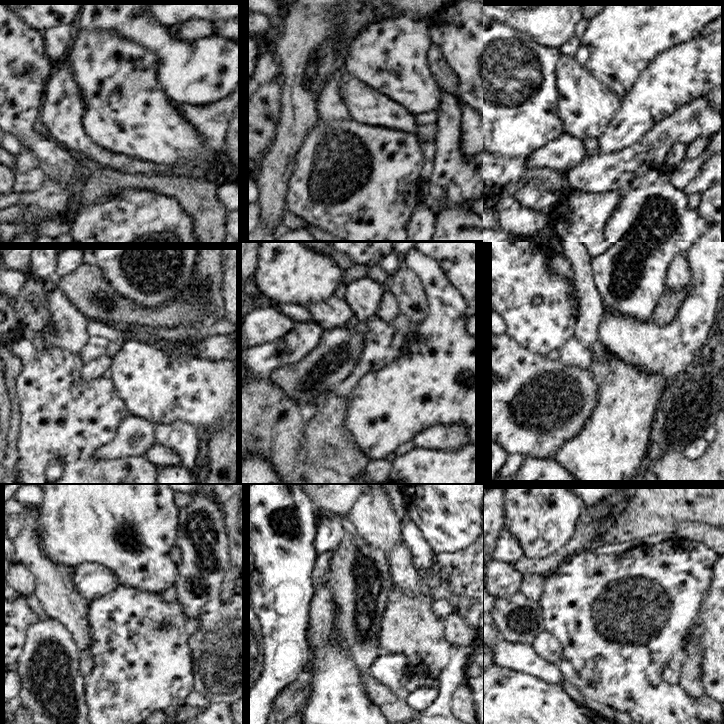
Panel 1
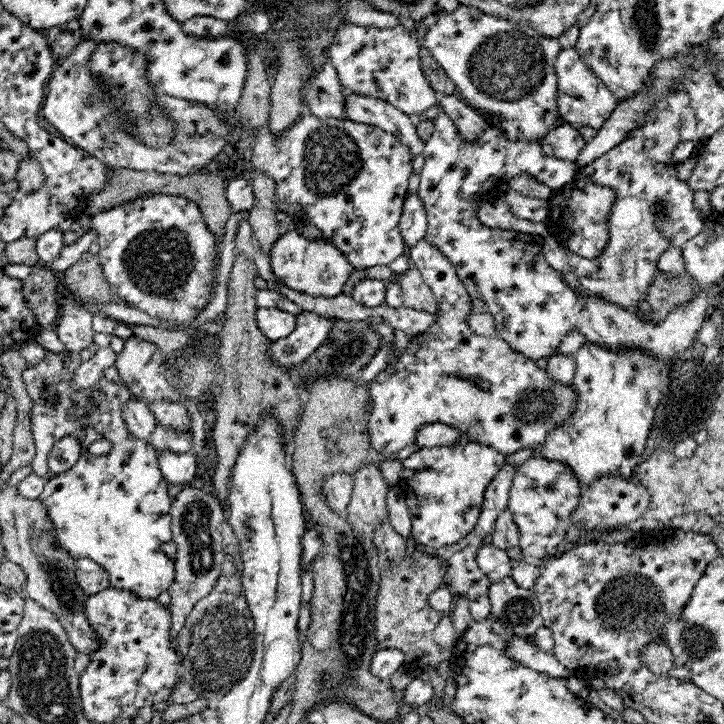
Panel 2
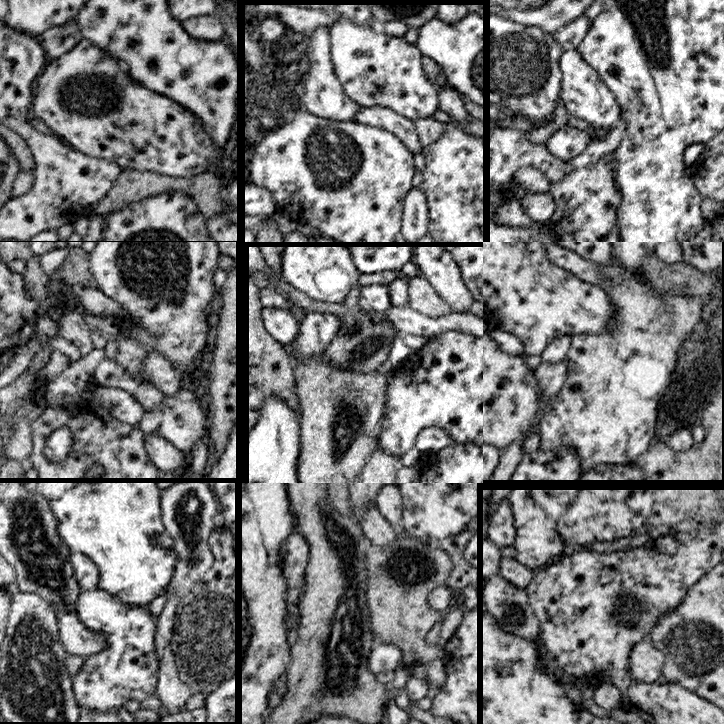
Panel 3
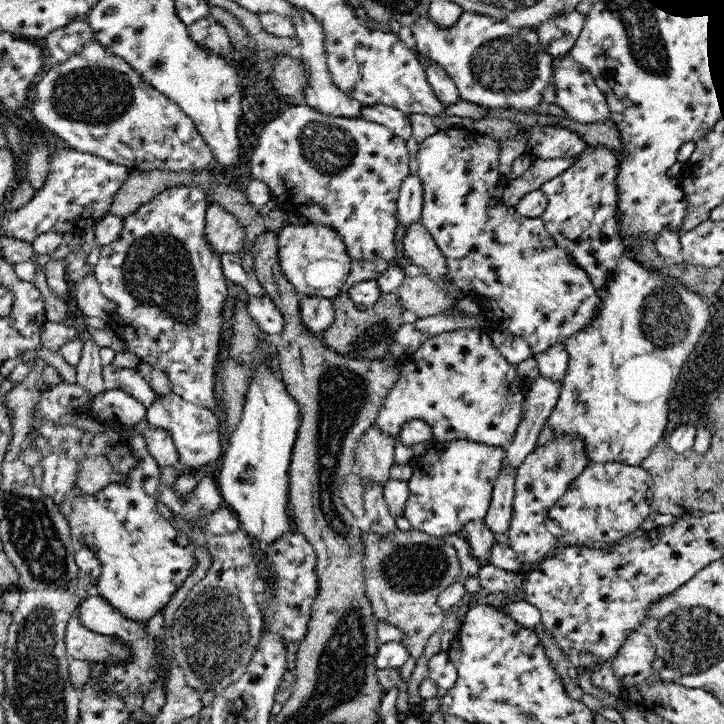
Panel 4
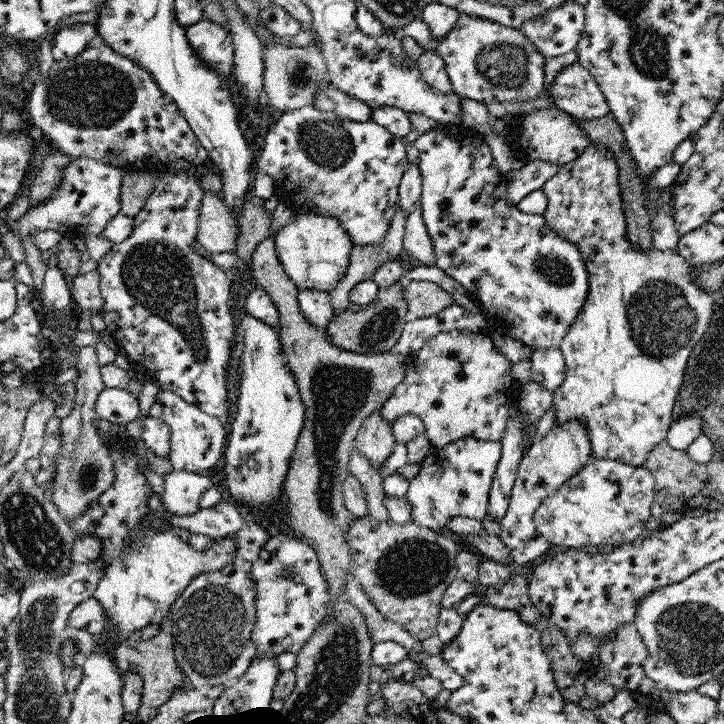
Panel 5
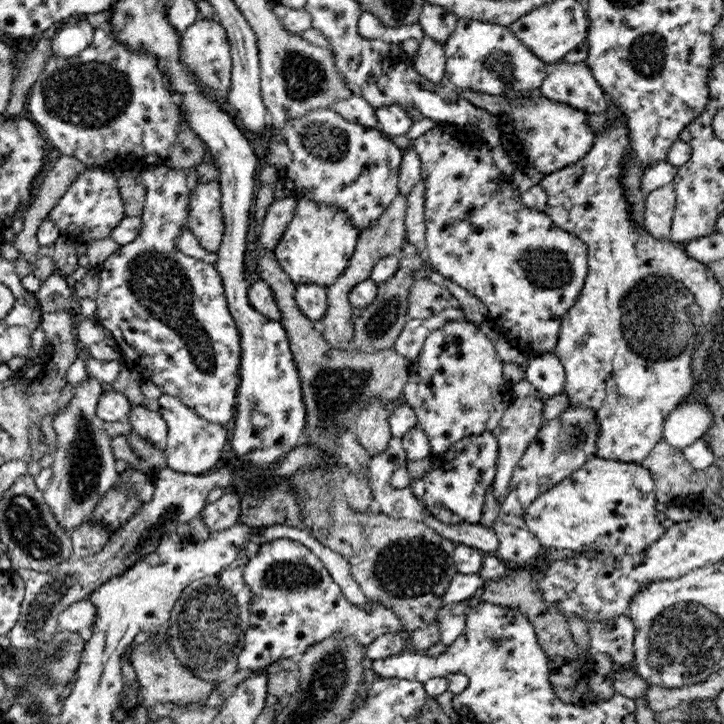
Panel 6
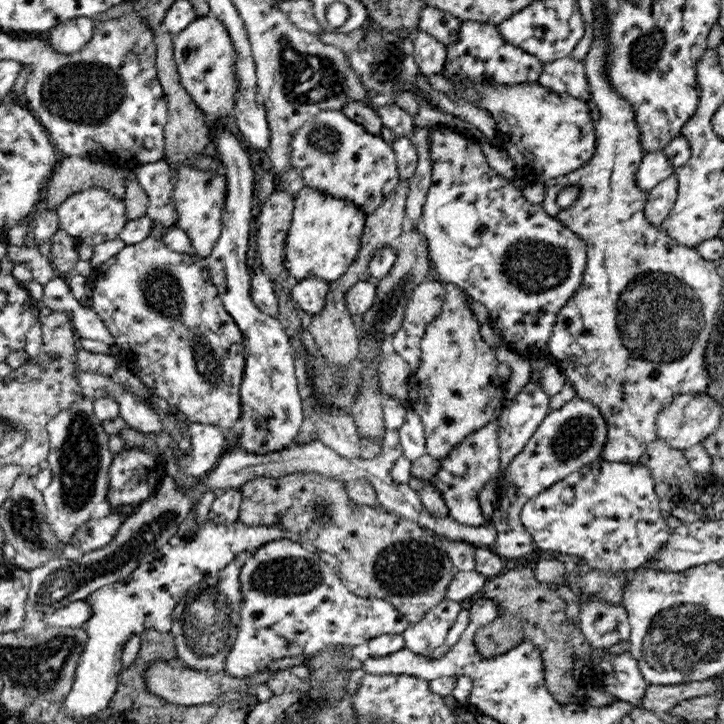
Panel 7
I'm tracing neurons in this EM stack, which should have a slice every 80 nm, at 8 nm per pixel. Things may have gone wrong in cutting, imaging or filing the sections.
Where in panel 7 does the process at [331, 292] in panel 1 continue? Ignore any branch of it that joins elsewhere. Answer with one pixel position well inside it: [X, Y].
[327, 232]

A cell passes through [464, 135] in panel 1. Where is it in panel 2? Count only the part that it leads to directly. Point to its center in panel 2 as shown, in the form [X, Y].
[469, 123]

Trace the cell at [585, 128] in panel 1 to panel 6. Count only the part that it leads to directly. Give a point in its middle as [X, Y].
[571, 84]

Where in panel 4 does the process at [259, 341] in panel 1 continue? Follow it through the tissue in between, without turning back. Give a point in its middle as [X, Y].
[266, 314]

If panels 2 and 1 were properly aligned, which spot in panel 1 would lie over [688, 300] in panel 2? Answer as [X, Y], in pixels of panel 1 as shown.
[696, 297]

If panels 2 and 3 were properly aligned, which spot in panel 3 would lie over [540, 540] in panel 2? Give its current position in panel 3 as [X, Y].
[539, 547]

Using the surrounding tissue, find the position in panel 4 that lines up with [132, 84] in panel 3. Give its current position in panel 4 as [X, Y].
[137, 85]

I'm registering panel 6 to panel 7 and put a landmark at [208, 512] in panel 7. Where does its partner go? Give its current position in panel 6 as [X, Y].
[208, 512]

